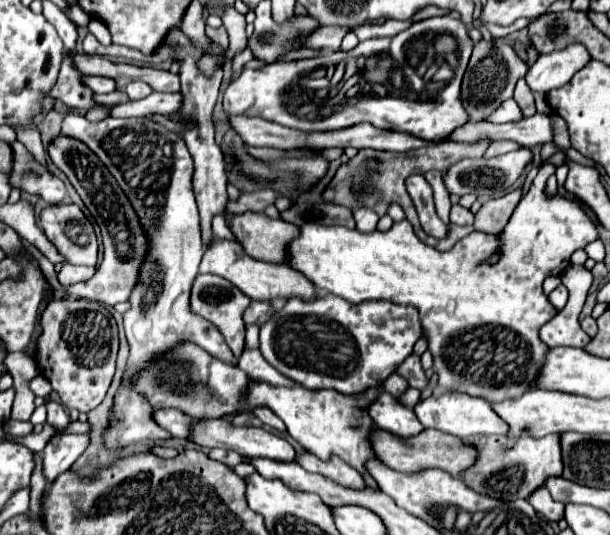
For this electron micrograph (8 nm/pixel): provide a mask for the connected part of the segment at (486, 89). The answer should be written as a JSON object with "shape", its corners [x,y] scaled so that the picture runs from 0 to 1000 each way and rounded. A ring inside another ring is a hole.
{"shape":[[[813,73],[807,80],[784,77],[777,84],[777,95],[774,95],[761,151],[757,151],[757,196],[764,200],[770,226],[790,226],[797,215],[816,204],[823,189],[836,185],[843,174],[846,151],[859,144],[862,133],[866,133],[866,121],[823,73]]]}

